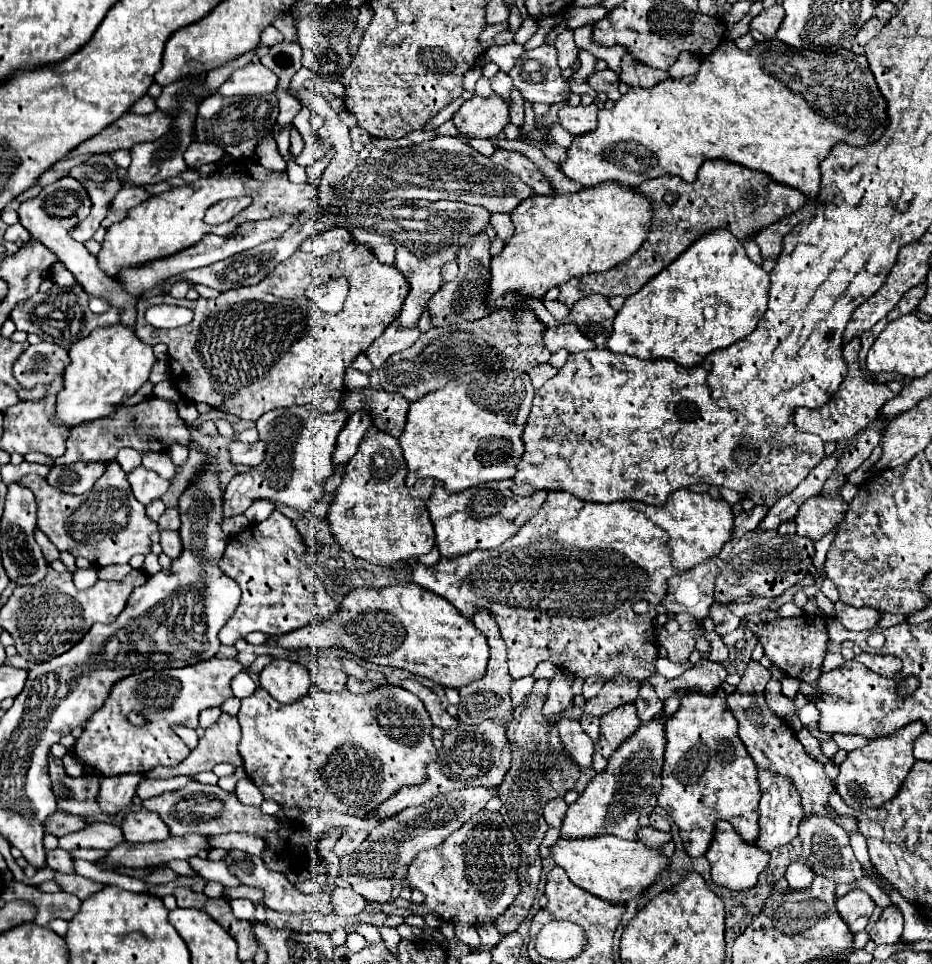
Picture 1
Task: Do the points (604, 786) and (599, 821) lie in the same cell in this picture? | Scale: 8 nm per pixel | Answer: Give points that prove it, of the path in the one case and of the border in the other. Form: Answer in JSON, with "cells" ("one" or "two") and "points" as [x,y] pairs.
{"cells":"one","points":[[592,794]]}

